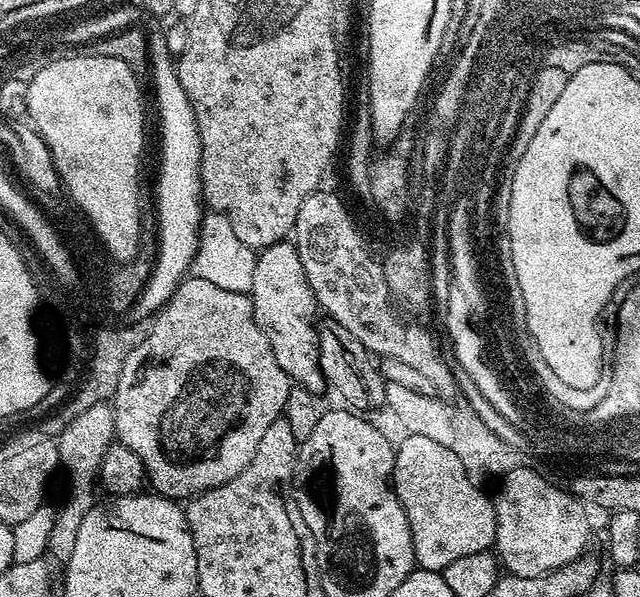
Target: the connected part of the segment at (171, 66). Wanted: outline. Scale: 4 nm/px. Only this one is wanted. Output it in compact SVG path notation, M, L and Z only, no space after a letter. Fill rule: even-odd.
M150 31L152 84L158 94L158 119L162 122L162 168L158 171L158 203L156 202L156 250L153 271L140 296L125 311L127 324L138 325L162 310L174 296L175 289L194 267L198 252L198 230L202 227L202 146L200 133L192 113L192 104L178 80L178 72L166 44L166 32ZM150 315L150 316L149 316ZM147 318L147 319L146 319Z

